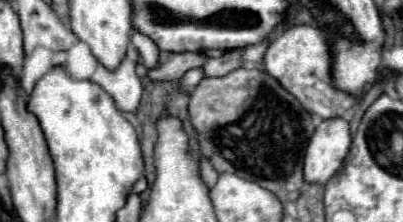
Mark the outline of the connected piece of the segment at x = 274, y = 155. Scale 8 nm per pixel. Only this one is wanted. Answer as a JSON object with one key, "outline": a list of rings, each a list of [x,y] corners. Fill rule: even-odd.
{"outline":[[[235,68],[221,78],[203,78],[189,98],[189,118],[197,132],[199,152],[213,164],[213,168],[223,174],[237,174],[245,180],[257,182],[259,186],[271,190],[283,204],[295,202],[303,192],[303,154],[309,138],[315,132],[313,116],[291,96],[273,76],[267,76],[261,68]],[[223,156],[233,156],[229,162]]]}

